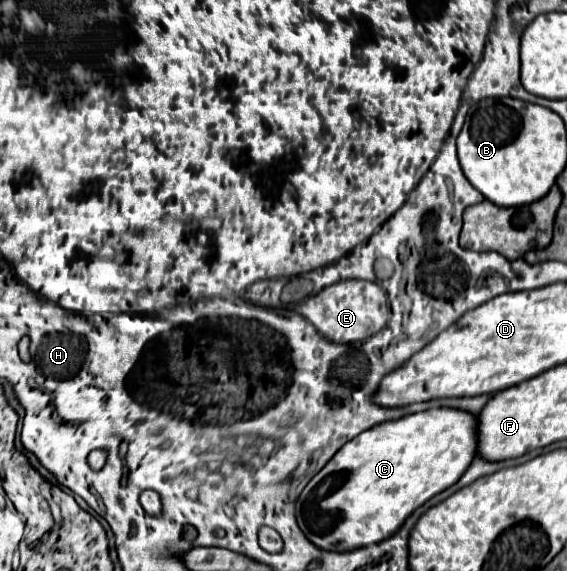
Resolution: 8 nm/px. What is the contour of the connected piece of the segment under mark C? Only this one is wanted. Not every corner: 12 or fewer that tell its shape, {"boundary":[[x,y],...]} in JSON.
{"boundary":[[429,409],[345,443],[295,503],[303,535],[393,535],[477,457],[477,417]]}

